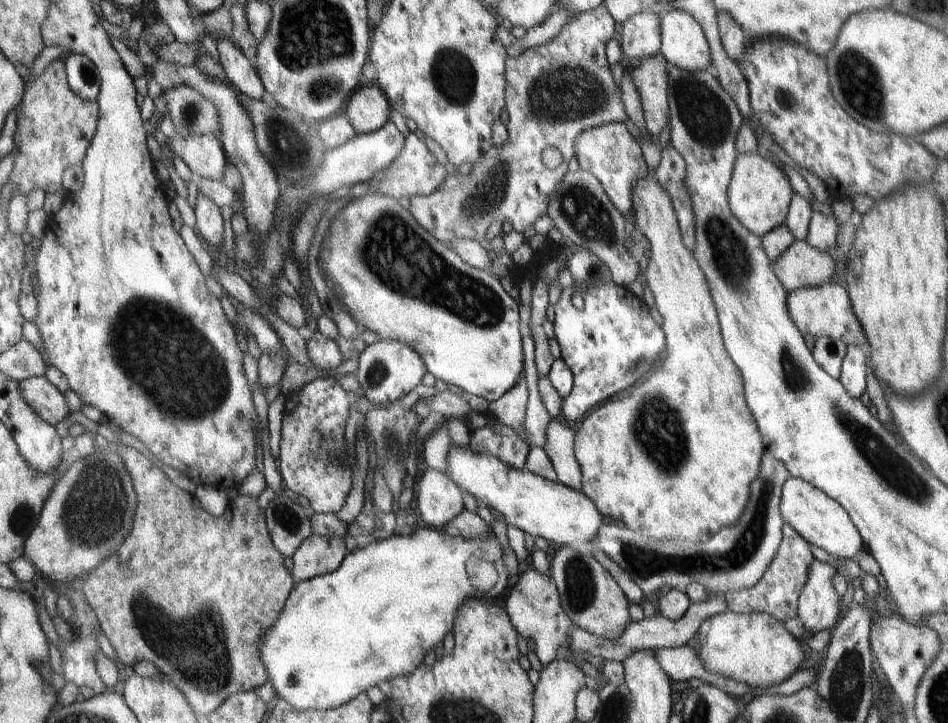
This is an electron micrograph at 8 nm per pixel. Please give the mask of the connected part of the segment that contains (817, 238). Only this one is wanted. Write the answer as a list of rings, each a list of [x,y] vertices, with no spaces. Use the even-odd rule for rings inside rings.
[[[813,210],[806,241],[810,246],[828,253],[830,248],[837,245],[836,238],[840,228],[840,222],[836,217],[828,218],[819,211]]]

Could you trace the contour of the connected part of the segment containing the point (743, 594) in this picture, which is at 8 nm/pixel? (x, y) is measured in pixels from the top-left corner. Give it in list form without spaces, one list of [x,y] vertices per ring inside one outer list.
[[[787,522],[782,526],[782,542],[778,552],[762,578],[750,588],[730,591],[726,595],[728,609],[738,614],[766,613],[776,619],[790,620],[798,616],[798,597],[804,588],[806,574],[815,558],[810,551],[809,542],[802,538]]]

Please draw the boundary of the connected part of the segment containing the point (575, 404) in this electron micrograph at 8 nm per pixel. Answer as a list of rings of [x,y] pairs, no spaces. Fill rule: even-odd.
[[[612,280],[598,285],[587,284],[579,290],[572,286],[562,289],[560,300],[554,306],[553,326],[554,336],[561,350],[561,359],[573,374],[574,384],[571,394],[563,398],[562,403],[562,414],[569,422],[584,418],[592,409],[610,399],[610,396],[632,386],[638,378],[648,376],[660,362],[666,350],[666,336],[648,309],[644,300],[638,298],[629,289],[618,286]],[[576,291],[577,293],[579,291],[584,299],[584,306],[580,309],[572,302],[572,295]]]

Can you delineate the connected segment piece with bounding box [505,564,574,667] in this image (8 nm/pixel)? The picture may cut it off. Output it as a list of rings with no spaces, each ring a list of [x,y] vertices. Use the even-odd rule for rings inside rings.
[[[526,565],[526,572],[515,577],[511,586],[508,600],[506,600],[506,612],[508,618],[512,622],[512,626],[516,633],[524,640],[534,641],[534,654],[540,660],[542,666],[545,667],[552,659],[553,653],[566,648],[570,650],[570,640],[568,636],[574,630],[574,622],[568,618],[568,614],[564,612],[562,604],[560,604],[560,596],[558,596],[558,588],[552,580],[552,576],[542,576],[538,570]]]

